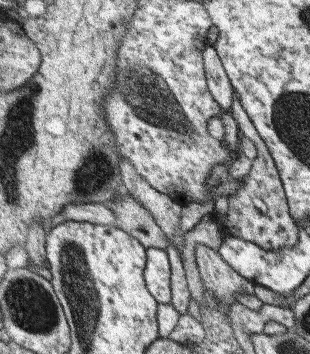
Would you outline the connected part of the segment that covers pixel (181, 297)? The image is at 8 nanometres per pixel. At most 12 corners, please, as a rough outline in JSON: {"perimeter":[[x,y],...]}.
{"perimeter":[[179,248],[165,251],[172,265],[172,304],[189,313],[192,296]]}

